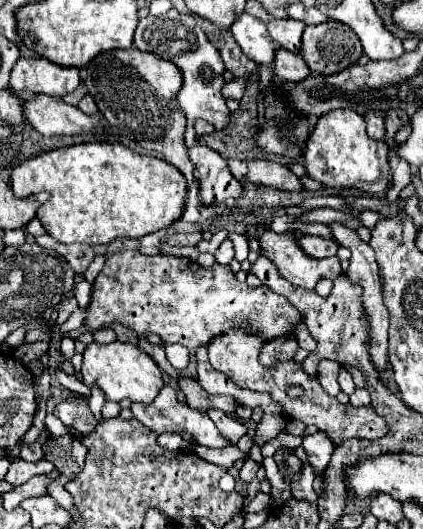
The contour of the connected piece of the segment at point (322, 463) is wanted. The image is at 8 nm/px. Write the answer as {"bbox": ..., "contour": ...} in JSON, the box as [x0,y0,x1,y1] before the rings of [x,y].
{"bbox":[302,431,334,471],"contour":[[[318,431],[314,435],[306,435],[302,445],[306,449],[308,463],[316,471],[324,471],[328,467],[328,461],[332,457],[332,451],[334,451],[334,443],[328,439],[328,435],[324,435],[324,431]]]}

